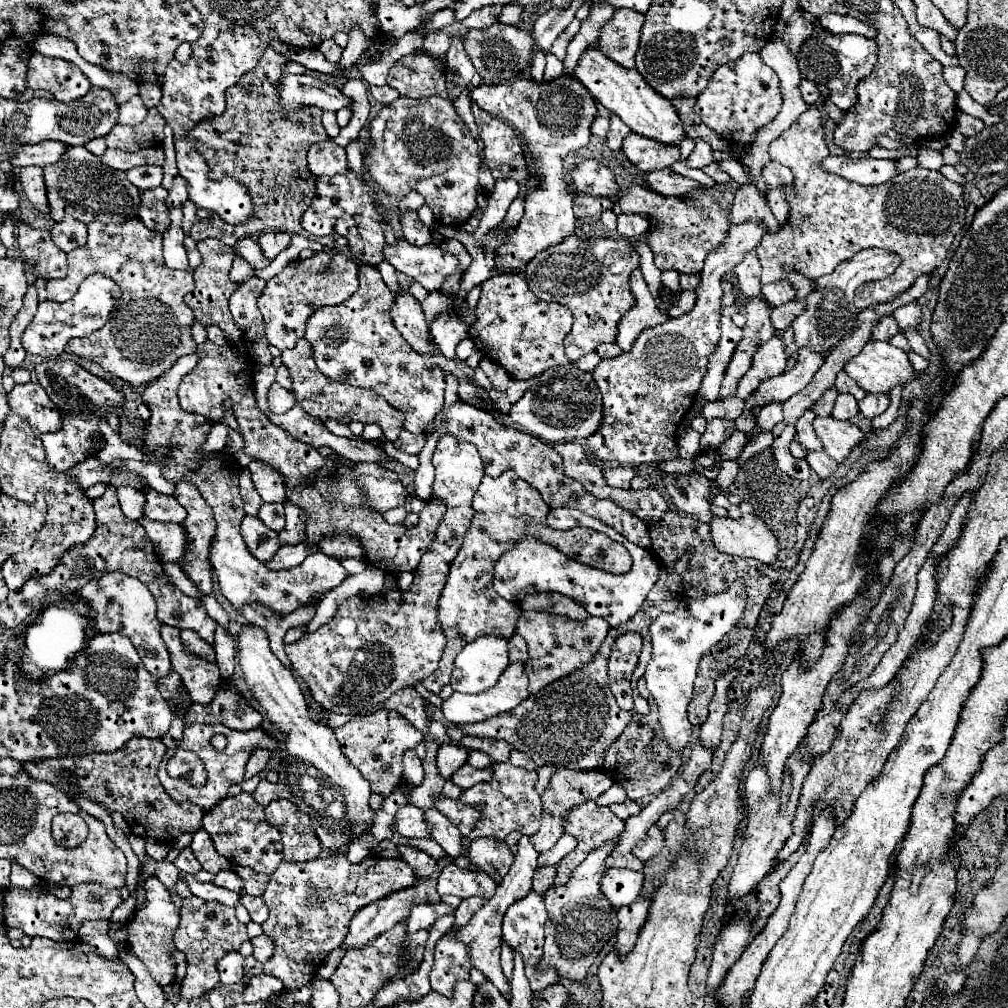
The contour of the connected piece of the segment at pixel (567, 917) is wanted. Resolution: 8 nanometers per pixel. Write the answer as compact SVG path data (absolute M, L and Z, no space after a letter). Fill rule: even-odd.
M609 840L605 842L601 848L593 850L573 872L573 876L569 878L569 882L565 886L557 886L557 888L549 888L543 894L545 900L545 908L549 912L549 928L545 934L545 952L541 958L539 968L555 968L561 984L573 992L575 1004L585 1000L585 986L587 982L581 982L587 974L591 964L595 962L597 954L603 950L603 946L615 936L617 932L617 918L615 918L615 908L605 900L601 888L599 888L599 880L605 874L605 858L609 856L609 852L615 848L617 842Z

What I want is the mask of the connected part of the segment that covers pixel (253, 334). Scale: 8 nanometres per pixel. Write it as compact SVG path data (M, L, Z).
M251 278L243 282L229 298L233 320L249 342L257 342L259 336L265 336L265 320L257 308L257 300L265 290L265 284L267 282L263 278Z

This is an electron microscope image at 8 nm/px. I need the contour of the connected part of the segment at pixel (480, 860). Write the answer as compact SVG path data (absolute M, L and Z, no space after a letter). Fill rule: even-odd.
M495 838L473 840L467 856L475 870L489 874L497 884L509 872L509 866L513 862L513 852L509 846L505 842L497 842Z

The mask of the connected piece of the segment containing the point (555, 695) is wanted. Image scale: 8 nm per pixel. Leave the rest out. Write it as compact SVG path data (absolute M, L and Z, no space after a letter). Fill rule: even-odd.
M637 612L633 618L629 618L625 624L611 628L609 636L603 642L603 648L597 652L595 660L585 664L581 670L551 682L549 686L541 688L537 694L523 700L517 708L493 716L485 722L477 724L461 724L459 728L465 732L465 736L487 736L487 738L503 738L513 748L525 752L531 756L531 760L537 766L563 766L571 770L593 770L599 768L603 762L605 748L625 730L633 714L649 714L649 704L643 700L635 690L635 708L633 710L621 710L609 690L607 684L607 660L611 654L613 642L625 634L635 630L648 630L642 634L644 640L650 641L649 624L651 618L645 616L645 612Z

